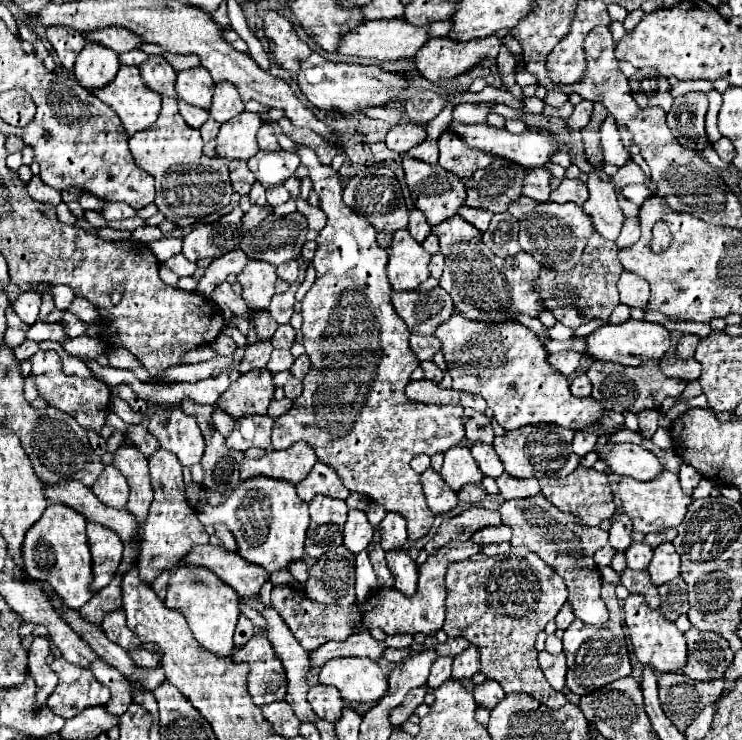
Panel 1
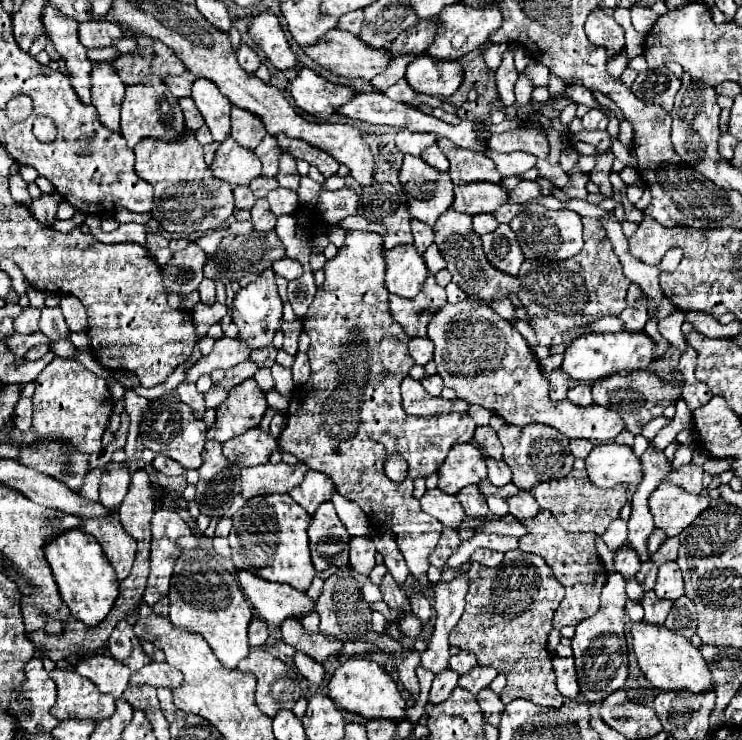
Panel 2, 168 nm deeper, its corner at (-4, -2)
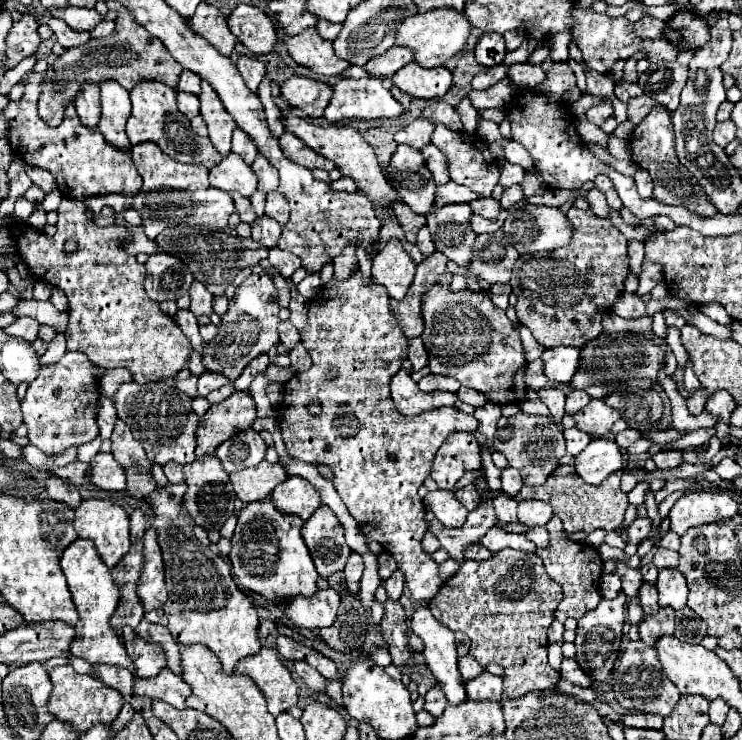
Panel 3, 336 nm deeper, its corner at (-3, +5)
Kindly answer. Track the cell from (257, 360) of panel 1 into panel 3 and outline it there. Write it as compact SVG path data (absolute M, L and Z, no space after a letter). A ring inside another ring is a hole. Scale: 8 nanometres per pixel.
M202 373L200 381L198 381L198 395L206 397L210 391L222 387L222 385L232 385L232 379L228 379L224 373Z

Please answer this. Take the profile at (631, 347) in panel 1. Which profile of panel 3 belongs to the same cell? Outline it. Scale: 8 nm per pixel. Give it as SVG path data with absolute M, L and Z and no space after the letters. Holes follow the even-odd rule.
M570 345L546 349L542 353L542 361L548 379L556 383L570 383L570 377L574 377L574 369L578 369L580 351L582 351L580 347L570 347Z

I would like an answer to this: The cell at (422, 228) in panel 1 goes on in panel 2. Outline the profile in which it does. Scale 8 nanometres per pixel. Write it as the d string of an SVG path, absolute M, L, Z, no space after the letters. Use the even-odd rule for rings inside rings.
M413 220L411 222L411 228L413 228L413 238L415 238L415 248L425 254L425 250L433 244L433 230L431 226L419 222L419 220Z

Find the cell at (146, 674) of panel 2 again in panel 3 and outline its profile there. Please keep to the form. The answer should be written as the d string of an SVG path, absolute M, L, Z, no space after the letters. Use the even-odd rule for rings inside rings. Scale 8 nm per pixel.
M164 667L156 677L148 677L148 679L134 679L134 693L138 695L146 695L146 697L158 697L170 705L174 705L176 709L184 709L184 701L190 695L190 685L186 685L186 681L172 673L168 667Z

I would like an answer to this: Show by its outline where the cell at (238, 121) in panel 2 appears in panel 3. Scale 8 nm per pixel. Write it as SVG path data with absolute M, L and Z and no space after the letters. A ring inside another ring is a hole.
M234 129L234 135L232 135L232 151L238 153L248 165L252 165L258 149L254 145L254 141L250 141L250 137L246 137L246 133L242 133L242 129Z

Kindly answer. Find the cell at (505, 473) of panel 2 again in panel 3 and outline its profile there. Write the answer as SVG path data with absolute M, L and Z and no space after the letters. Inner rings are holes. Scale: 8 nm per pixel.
M504 467L500 479L502 479L502 491L508 495L516 495L522 487L522 477L514 467Z

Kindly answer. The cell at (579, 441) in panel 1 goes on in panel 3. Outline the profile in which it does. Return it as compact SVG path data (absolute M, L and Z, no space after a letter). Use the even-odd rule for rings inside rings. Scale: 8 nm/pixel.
M564 429L564 439L566 439L566 449L570 455L578 455L592 441L588 433L578 431L578 429Z

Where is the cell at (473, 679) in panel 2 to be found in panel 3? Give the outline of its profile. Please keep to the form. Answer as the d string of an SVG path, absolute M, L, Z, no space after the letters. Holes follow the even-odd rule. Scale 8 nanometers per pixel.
M482 671L476 679L466 681L466 695L468 699L494 699L498 701L502 695L502 679Z

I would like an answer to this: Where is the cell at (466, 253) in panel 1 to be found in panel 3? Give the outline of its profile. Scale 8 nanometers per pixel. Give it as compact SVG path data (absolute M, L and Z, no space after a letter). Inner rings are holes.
M466 203L436 207L426 215L436 251L446 253L450 261L464 269L470 267L472 245L476 241L476 233L470 229L470 217L472 209Z

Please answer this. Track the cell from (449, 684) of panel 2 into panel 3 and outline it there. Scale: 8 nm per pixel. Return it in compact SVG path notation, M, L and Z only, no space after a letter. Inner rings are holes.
M434 685L426 695L424 695L424 711L428 711L430 715L434 715L434 717L438 717L438 715L442 715L442 711L444 711L444 707L448 705L448 701L446 701L446 695L442 693L442 685Z

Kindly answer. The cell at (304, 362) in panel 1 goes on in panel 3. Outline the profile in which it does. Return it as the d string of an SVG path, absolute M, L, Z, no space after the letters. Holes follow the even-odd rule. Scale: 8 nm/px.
M302 343L296 345L296 347L288 353L288 357L290 357L290 371L292 371L294 375L308 371L310 365L312 365L312 359L310 359L310 355L308 355L308 351L306 351L306 347L304 347Z

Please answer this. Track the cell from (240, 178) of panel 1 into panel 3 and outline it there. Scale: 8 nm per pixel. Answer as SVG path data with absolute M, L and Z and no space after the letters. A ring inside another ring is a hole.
M236 193L234 195L234 203L236 203L236 211L238 211L238 215L240 215L240 219L244 223L252 223L256 219L256 213L254 213L254 209L250 205L250 199L246 199L246 197Z

